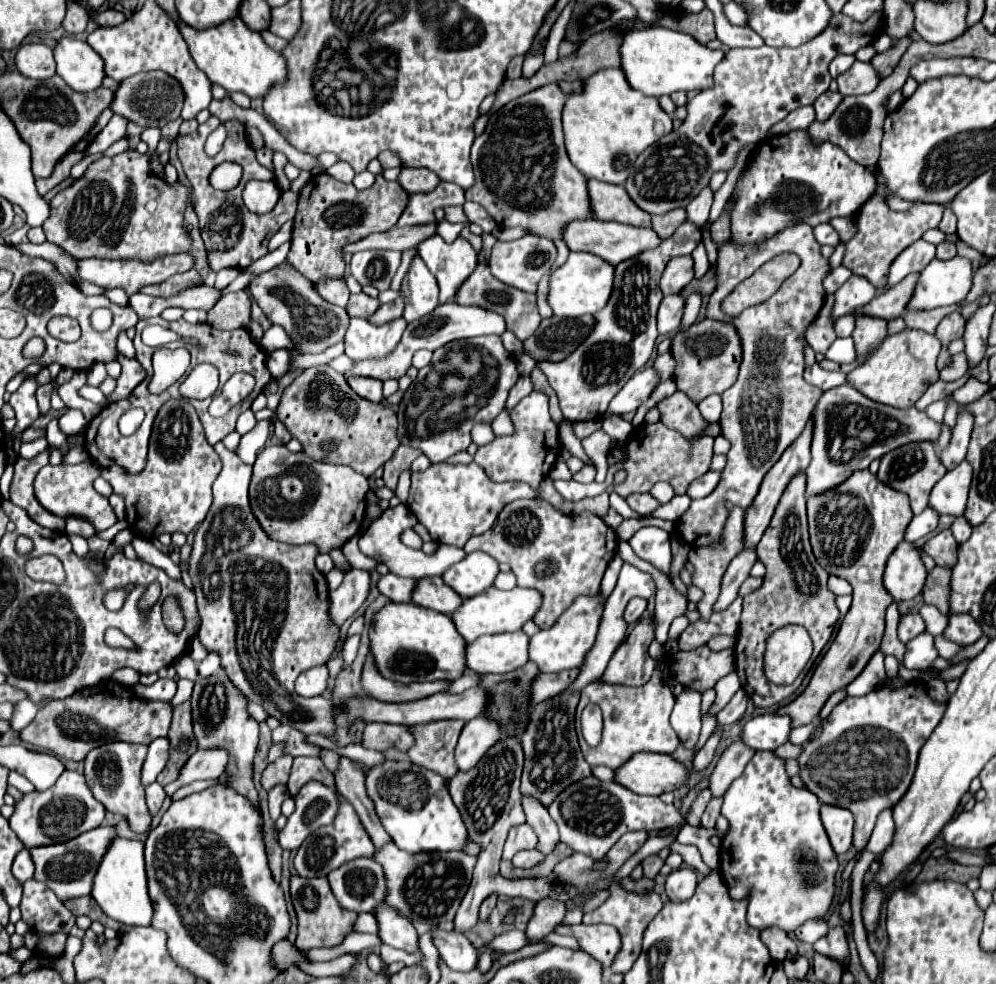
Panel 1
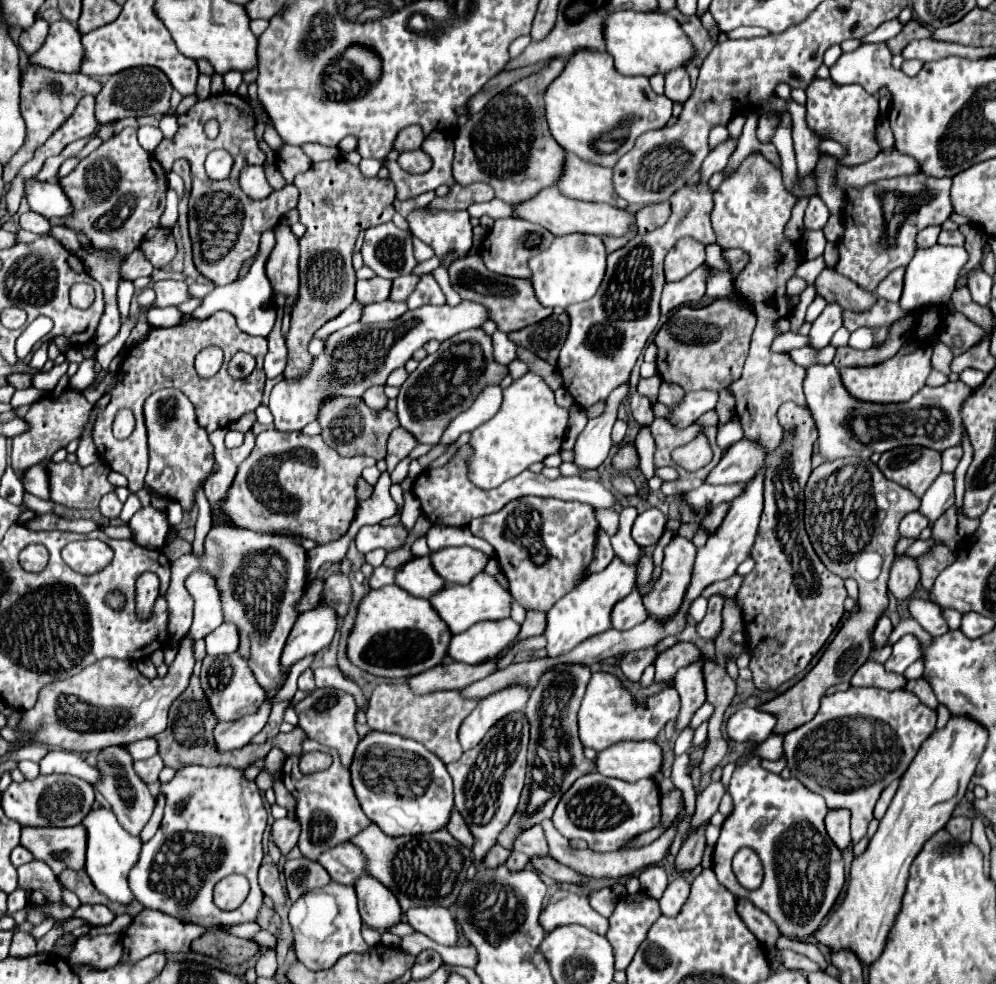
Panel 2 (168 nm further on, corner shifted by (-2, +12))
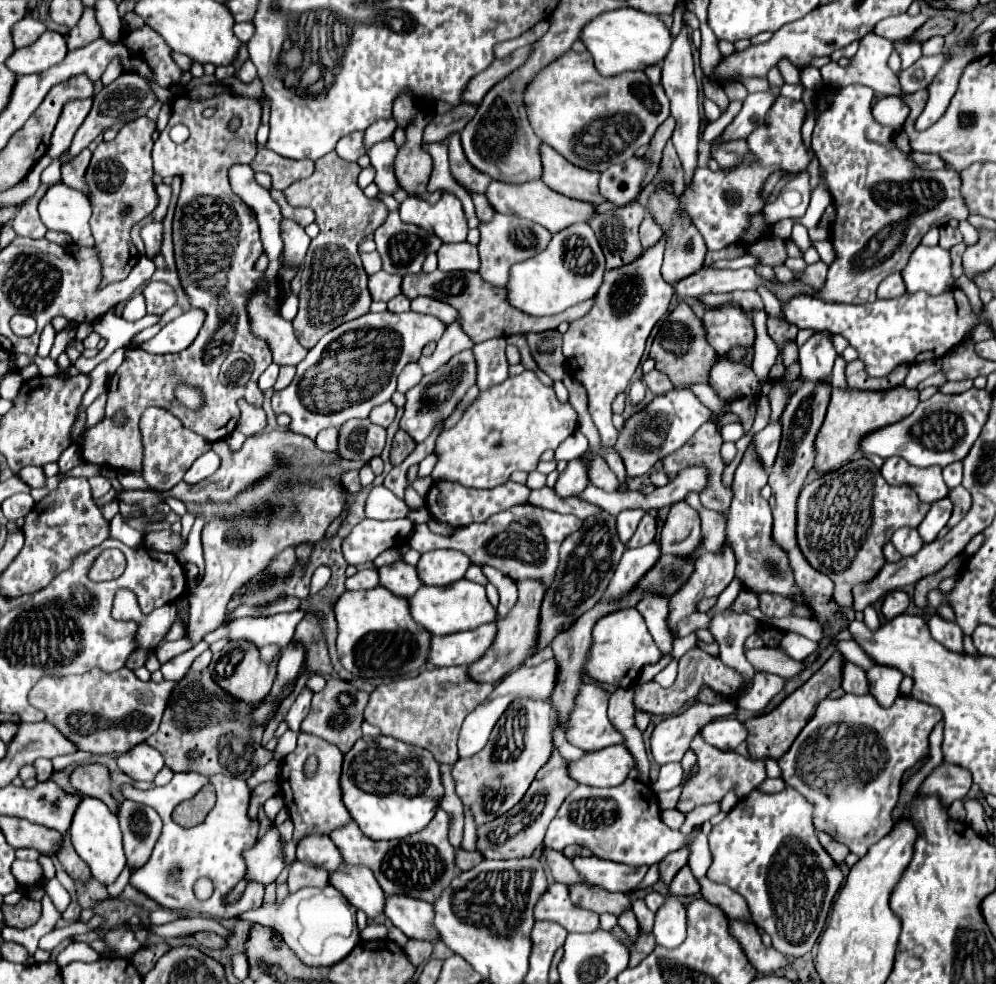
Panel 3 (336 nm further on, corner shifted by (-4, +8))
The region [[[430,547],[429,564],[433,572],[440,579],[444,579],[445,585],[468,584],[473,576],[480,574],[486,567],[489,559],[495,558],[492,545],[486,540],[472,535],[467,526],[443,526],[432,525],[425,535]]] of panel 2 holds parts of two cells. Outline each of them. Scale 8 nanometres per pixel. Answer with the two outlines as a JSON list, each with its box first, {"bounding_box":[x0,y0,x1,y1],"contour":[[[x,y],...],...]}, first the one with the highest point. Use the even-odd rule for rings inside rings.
[{"bounding_box":[425,524,495,559],"contour":[[[434,524],[429,528],[425,538],[431,552],[448,546],[464,546],[483,552],[489,559],[495,558],[492,545],[488,544],[486,540],[472,535],[467,526],[456,527]]]},{"bounding_box":[428,546,489,585],"contour":[[[464,546],[439,548],[428,556],[433,572],[444,579],[445,585],[468,584],[489,562],[483,552]]]}]

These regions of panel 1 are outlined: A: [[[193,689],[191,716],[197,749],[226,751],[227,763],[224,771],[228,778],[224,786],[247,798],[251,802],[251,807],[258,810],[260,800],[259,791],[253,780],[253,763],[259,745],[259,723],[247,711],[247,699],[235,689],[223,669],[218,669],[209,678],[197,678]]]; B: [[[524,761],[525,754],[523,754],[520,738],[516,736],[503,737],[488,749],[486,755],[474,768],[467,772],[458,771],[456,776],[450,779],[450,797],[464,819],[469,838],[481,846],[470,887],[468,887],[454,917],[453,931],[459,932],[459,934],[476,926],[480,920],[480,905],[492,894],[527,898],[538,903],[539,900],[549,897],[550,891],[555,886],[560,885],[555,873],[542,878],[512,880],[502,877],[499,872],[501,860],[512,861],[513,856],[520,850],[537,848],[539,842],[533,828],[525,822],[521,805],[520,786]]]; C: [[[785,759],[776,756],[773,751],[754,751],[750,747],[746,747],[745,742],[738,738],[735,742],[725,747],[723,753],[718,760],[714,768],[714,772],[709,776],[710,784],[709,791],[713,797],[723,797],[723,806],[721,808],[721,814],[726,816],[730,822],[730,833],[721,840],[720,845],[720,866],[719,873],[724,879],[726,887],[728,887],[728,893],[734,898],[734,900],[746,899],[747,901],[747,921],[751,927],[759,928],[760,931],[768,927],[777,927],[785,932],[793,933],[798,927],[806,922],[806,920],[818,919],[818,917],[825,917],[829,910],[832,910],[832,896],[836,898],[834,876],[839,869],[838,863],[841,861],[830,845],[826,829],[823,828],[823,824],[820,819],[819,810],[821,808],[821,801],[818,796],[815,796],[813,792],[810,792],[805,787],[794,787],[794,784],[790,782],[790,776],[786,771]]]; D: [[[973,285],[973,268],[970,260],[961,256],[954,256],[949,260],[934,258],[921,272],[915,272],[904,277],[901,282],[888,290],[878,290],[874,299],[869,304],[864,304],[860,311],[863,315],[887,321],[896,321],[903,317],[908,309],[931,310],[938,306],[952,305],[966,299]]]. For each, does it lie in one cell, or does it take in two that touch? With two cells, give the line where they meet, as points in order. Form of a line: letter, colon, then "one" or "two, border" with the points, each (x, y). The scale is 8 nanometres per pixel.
A: one
B: two, border (524, 822), (514, 824), (509, 828), (502, 846), (501, 859)
C: two, border (756, 751), (747, 762), (741, 774), (726, 788), (723, 797)
D: two, border (919, 272), (919, 277), (915, 283), (913, 295), (906, 306), (907, 308)

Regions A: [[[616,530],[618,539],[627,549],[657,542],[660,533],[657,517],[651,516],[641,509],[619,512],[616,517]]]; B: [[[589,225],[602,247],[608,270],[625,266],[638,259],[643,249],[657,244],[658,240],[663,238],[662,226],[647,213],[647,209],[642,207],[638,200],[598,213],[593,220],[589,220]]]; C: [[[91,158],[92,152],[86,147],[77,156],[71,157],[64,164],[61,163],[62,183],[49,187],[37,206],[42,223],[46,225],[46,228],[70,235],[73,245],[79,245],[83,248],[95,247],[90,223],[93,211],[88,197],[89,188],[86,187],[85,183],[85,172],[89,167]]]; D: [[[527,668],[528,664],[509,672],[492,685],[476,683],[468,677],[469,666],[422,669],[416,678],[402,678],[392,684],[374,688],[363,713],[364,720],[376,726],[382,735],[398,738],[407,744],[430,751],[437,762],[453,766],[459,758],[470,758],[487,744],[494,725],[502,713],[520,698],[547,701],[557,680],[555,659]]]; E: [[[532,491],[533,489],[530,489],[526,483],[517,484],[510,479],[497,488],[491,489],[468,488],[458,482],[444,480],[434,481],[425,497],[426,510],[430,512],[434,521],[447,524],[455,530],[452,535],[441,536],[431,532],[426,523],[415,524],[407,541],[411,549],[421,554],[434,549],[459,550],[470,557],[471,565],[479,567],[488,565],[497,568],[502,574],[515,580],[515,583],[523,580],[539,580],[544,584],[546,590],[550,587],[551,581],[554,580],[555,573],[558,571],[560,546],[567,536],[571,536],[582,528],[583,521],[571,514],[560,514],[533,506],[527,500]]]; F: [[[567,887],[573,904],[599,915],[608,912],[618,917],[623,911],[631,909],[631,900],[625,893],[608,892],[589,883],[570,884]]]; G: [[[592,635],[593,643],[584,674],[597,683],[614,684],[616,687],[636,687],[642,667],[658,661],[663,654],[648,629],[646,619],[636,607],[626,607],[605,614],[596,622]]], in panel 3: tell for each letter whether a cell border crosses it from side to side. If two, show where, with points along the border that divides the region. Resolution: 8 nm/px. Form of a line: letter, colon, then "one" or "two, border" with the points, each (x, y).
A: two, border (644, 512), (636, 529), (626, 546)
B: two, border (647, 213), (638, 227), (638, 239), (643, 248)
C: two, border (62, 183), (83, 191), (87, 195)
D: two, border (494, 685), (488, 696), (463, 720), (460, 726), (456, 740), (456, 749), (459, 757)
E: two, border (527, 503), (517, 503), (503, 511), (498, 511), (484, 521), (469, 523), (455, 529)
F: one
G: one

